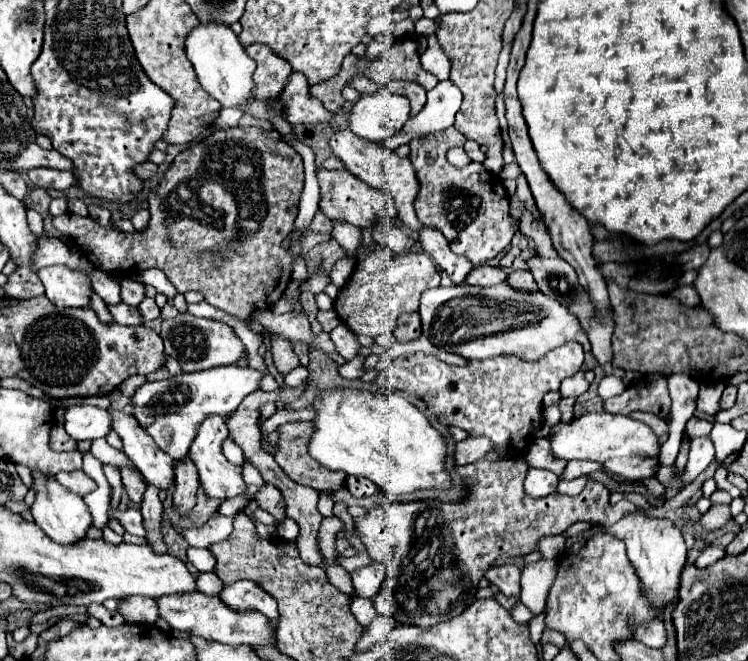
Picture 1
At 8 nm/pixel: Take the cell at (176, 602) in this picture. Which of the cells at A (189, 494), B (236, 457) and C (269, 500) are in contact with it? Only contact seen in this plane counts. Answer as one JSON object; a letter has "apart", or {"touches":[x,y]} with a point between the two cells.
{"A":"apart","B":"apart","C":"apart"}

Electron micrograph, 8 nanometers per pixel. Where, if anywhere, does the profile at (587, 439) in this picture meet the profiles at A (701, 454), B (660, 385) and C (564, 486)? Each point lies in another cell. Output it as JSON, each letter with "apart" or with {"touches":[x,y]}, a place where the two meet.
{"A":"apart","B":{"touches":[616,413]},"C":"apart"}

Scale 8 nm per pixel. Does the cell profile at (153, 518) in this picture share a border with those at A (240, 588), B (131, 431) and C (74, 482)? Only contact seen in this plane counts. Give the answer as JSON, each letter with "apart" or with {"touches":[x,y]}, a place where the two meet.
{"A":"apart","B":{"touches":[152,484]},"C":"apart"}

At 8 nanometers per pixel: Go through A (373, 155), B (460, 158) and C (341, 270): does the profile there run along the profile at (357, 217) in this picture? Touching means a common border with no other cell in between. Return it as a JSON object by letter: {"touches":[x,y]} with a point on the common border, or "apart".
{"A":{"touches":[367,183]},"B":"apart","C":"apart"}

